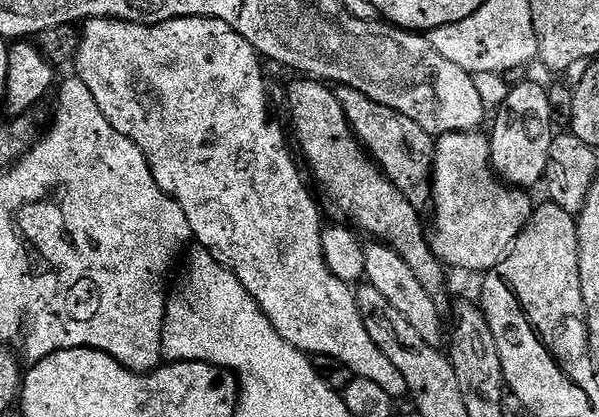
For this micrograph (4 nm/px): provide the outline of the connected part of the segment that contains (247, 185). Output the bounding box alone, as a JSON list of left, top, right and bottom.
[76,18,409,400]

